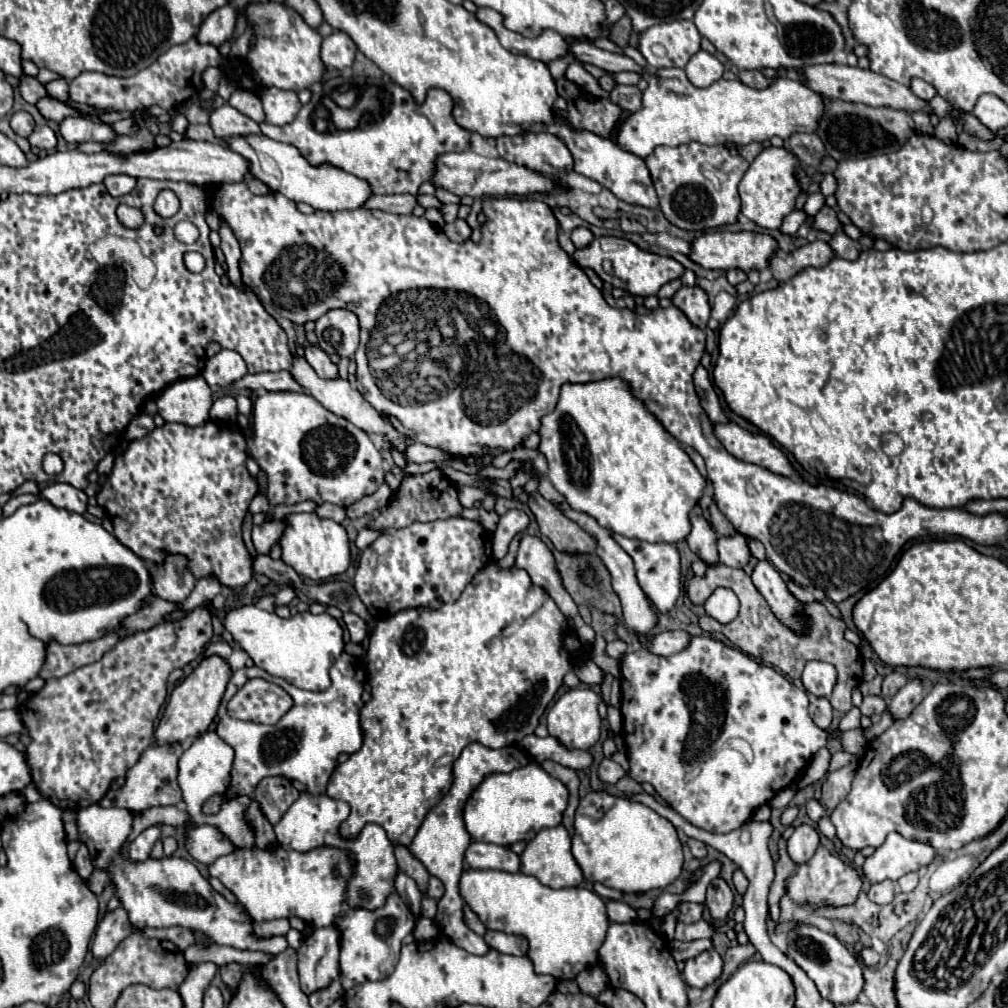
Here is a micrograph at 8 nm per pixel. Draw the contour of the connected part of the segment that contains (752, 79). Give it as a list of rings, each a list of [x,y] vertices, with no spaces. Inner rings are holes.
[[[741,70],[739,72],[739,80],[743,82],[743,84],[747,84],[747,86],[751,86],[751,88],[767,88],[769,84],[771,84],[771,80],[769,78],[765,78],[761,72],[757,72],[757,70]]]

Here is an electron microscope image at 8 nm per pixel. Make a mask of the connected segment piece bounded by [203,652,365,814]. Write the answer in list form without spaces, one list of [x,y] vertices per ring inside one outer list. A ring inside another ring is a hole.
[[[341,654],[333,668],[331,668],[331,688],[323,692],[309,692],[295,688],[281,678],[275,678],[267,674],[265,670],[253,666],[253,668],[241,668],[237,670],[223,694],[221,706],[219,706],[219,724],[217,734],[221,740],[225,740],[235,750],[235,762],[231,768],[231,784],[225,794],[217,794],[209,798],[203,806],[207,814],[215,814],[223,802],[231,800],[233,796],[251,796],[259,780],[267,776],[287,776],[291,780],[299,780],[307,786],[307,792],[311,794],[323,794],[329,782],[329,776],[337,764],[337,756],[341,752],[353,754],[359,750],[363,742],[363,732],[359,724],[359,710],[363,708],[363,684],[365,684],[365,666],[359,658]],[[251,678],[263,678],[267,682],[279,684],[295,702],[295,706],[273,726],[253,724],[229,718],[227,714],[227,702],[233,698],[233,694],[245,686]]]

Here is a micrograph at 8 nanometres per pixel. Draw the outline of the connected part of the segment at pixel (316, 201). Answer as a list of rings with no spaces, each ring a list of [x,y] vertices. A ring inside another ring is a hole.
[[[251,136],[251,138],[229,138],[229,148],[237,154],[243,154],[251,162],[251,172],[255,178],[265,182],[271,190],[281,192],[293,202],[305,202],[315,210],[357,210],[361,208],[373,194],[369,182],[355,178],[343,170],[335,170],[333,166],[311,166],[299,150],[293,146],[275,142],[267,136]]]

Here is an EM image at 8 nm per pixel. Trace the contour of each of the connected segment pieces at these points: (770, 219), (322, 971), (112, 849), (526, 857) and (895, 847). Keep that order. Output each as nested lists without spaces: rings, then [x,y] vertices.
[[[765,148],[749,166],[743,180],[739,182],[741,212],[763,228],[779,228],[783,218],[795,210],[795,200],[801,194],[801,184],[797,180],[797,170],[801,168],[797,156],[787,148]]]
[[[339,926],[315,928],[313,934],[304,938],[297,950],[297,968],[301,990],[313,994],[325,988],[333,978],[339,976]]]
[[[99,804],[87,806],[83,810],[77,812],[77,826],[79,826],[79,840],[87,844],[89,848],[89,858],[93,868],[97,870],[105,870],[109,874],[109,880],[115,888],[115,896],[119,898],[121,906],[127,910],[129,922],[135,930],[143,930],[143,928],[169,928],[169,926],[183,926],[183,928],[191,928],[191,930],[203,930],[203,934],[207,934],[215,944],[223,944],[223,946],[233,946],[239,950],[263,950],[269,954],[279,954],[287,948],[287,940],[283,936],[275,936],[275,938],[255,938],[253,936],[253,928],[251,928],[251,918],[249,914],[243,910],[243,906],[239,904],[231,904],[227,902],[219,892],[215,892],[209,884],[207,878],[201,876],[201,872],[185,858],[147,858],[143,862],[131,862],[121,854],[121,846],[125,844],[129,832],[131,832],[131,822],[133,822],[133,812],[125,810],[125,808],[101,808]]]
[[[563,824],[539,832],[521,854],[521,872],[527,876],[535,876],[539,882],[551,888],[565,888],[565,886],[579,886],[583,882],[583,874],[573,860],[571,854],[571,836]]]
[[[891,832],[885,842],[865,858],[863,876],[875,884],[883,880],[899,880],[907,872],[915,872],[927,866],[935,858],[935,850],[929,844],[907,840],[901,834]]]

